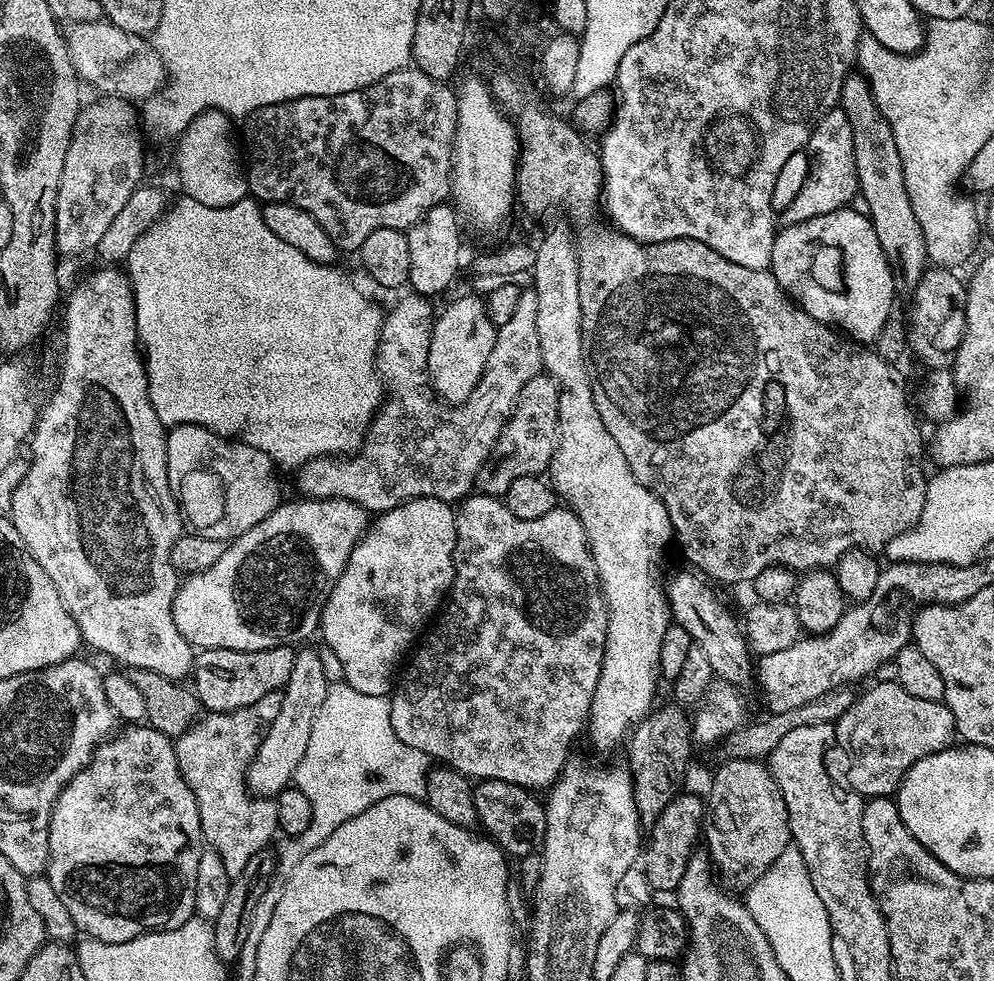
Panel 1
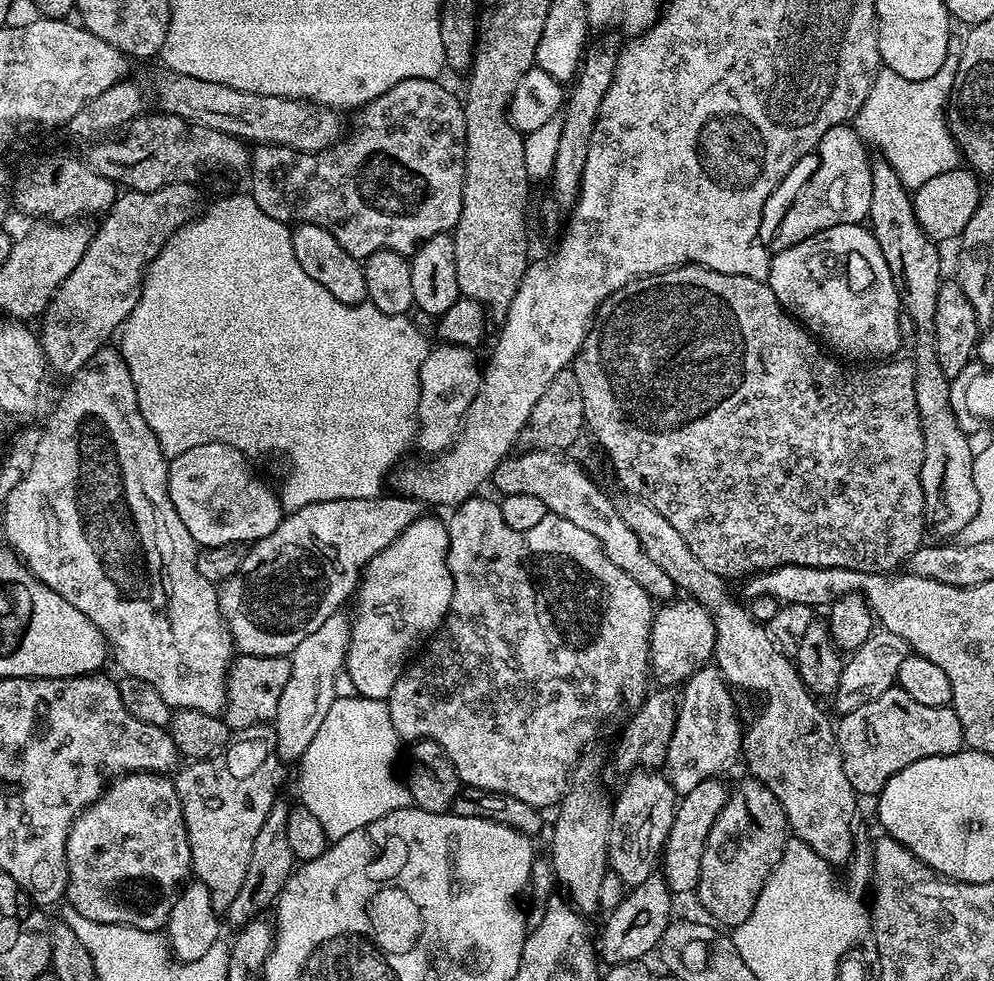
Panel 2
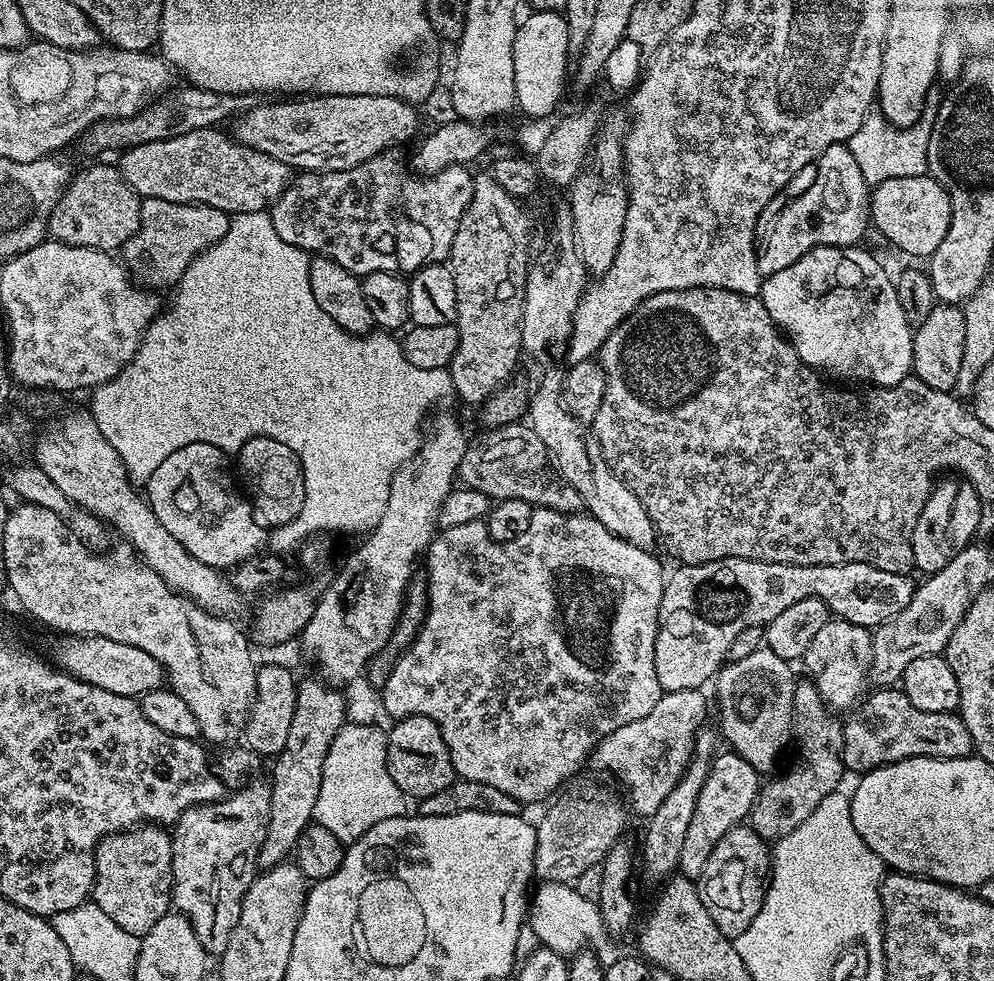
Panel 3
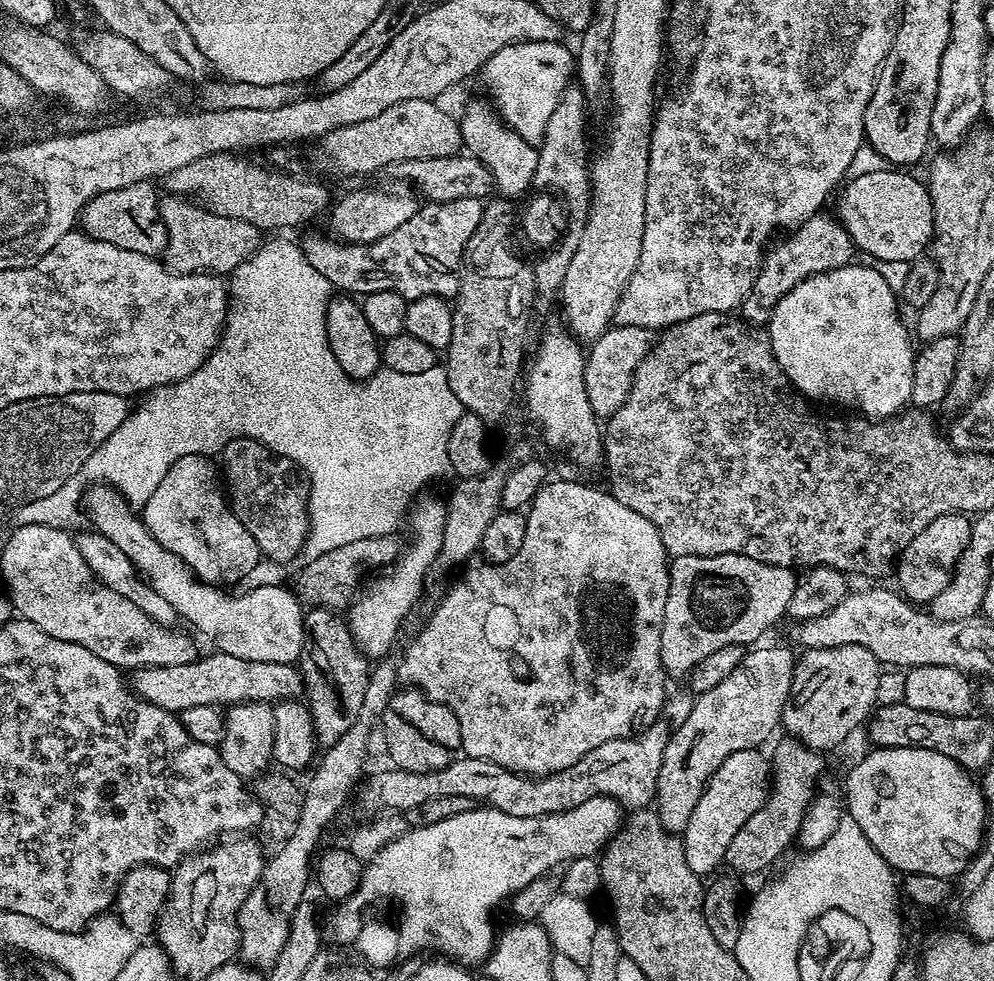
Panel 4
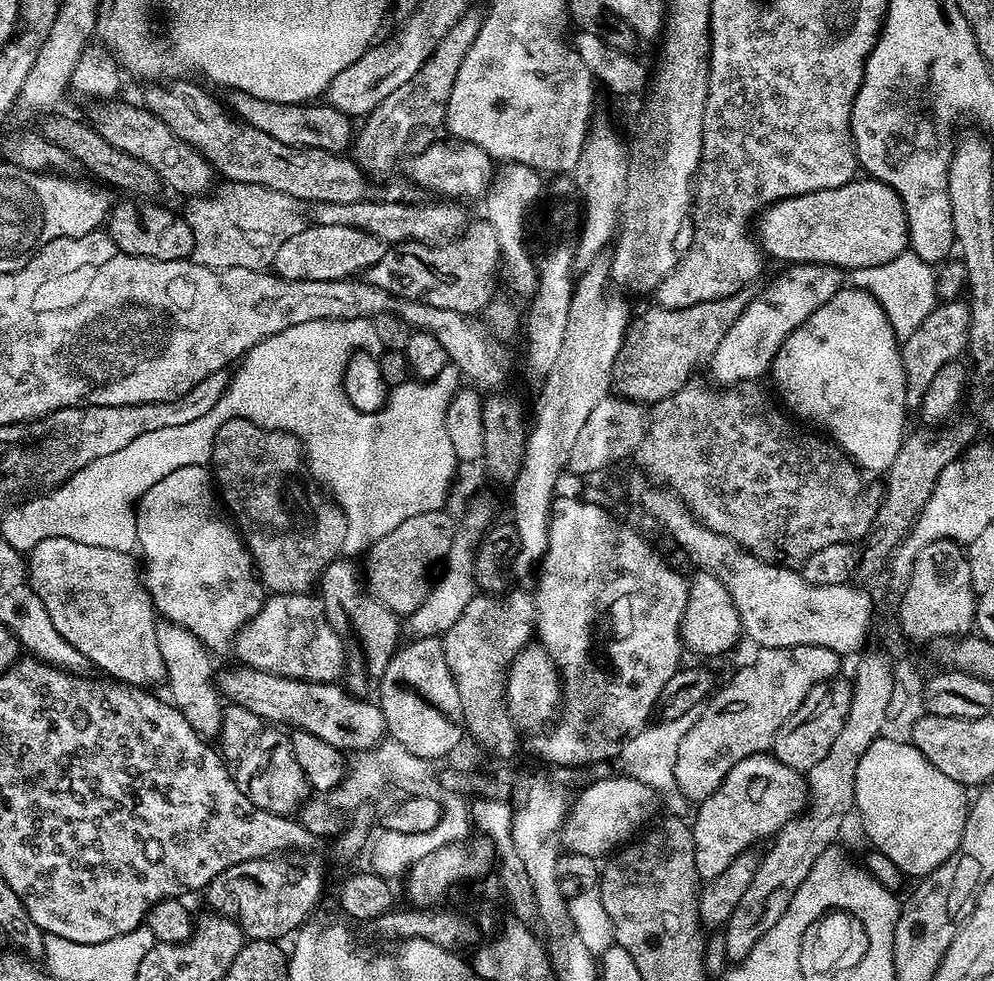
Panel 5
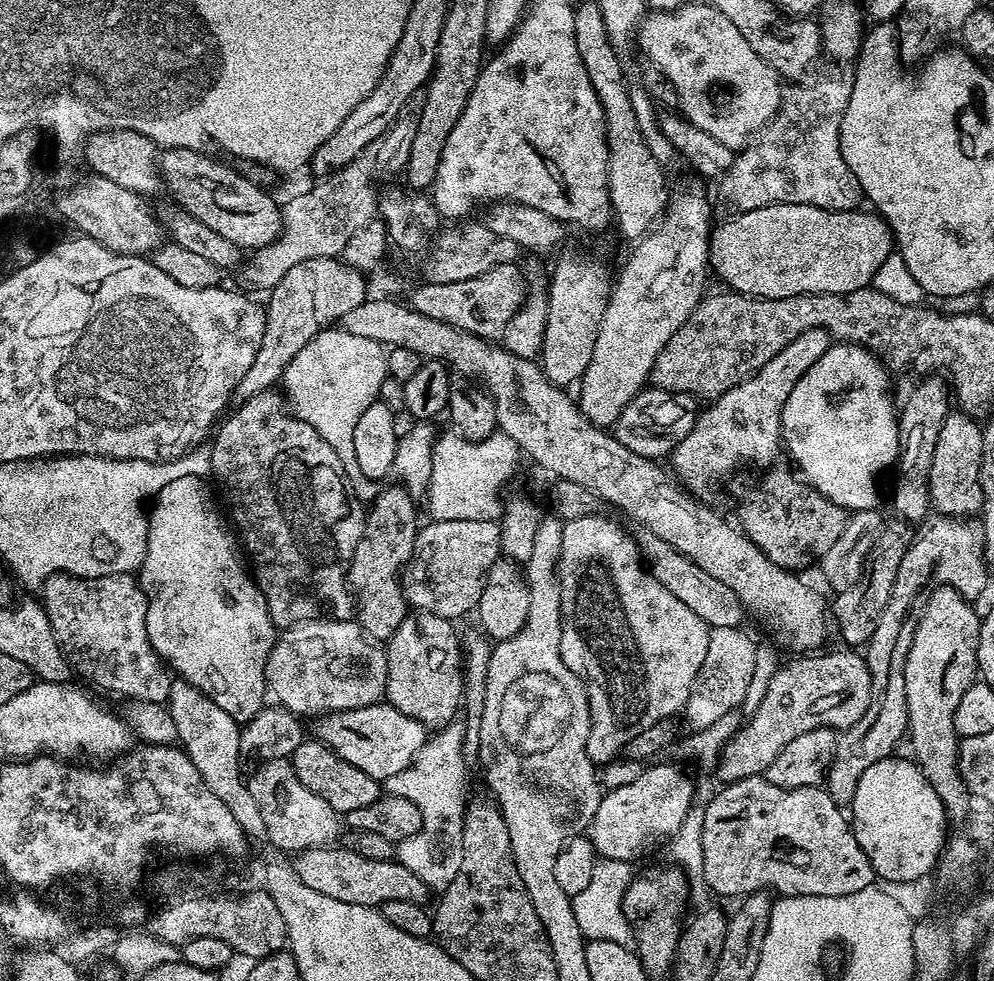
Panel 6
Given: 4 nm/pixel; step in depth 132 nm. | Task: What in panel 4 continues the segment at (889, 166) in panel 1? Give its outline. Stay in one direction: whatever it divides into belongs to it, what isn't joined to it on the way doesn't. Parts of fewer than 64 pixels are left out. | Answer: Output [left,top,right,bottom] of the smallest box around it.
[894,512,972,606]

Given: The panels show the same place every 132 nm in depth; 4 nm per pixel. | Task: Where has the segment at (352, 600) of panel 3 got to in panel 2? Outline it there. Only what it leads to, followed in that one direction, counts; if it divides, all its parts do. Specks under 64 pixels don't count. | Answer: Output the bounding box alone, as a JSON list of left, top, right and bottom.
[274,342,482,761]

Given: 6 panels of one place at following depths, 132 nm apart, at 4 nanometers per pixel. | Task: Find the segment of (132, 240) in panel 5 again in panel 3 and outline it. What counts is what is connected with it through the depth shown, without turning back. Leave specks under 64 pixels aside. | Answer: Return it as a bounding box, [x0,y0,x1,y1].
[48,164,141,253]

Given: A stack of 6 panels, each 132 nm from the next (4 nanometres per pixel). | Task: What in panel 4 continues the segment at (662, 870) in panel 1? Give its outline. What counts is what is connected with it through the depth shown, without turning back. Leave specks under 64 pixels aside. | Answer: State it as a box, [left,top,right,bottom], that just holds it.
[682,748,770,878]

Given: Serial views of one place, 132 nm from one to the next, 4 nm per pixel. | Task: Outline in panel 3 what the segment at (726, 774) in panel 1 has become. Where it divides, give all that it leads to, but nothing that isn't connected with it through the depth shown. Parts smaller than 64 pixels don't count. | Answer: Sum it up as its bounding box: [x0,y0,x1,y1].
[696,824,771,940]

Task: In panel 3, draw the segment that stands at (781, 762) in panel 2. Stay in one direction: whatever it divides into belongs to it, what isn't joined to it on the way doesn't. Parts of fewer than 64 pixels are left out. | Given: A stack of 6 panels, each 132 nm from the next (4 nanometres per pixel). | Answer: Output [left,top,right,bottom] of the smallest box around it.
[526,368,797,774]

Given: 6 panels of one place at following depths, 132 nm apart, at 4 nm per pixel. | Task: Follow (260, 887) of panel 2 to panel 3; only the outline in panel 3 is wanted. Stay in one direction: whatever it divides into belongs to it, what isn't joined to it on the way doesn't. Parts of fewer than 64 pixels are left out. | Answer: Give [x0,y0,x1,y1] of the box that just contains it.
[261,679,346,869]

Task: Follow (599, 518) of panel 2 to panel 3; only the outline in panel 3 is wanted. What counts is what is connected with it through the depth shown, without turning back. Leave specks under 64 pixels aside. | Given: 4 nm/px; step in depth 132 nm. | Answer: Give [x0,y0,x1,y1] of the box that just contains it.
[457,422,583,515]

